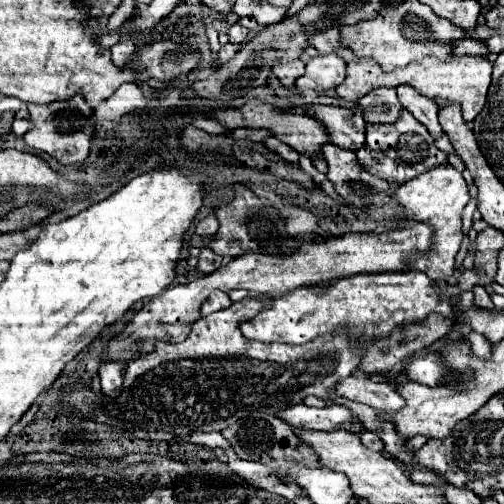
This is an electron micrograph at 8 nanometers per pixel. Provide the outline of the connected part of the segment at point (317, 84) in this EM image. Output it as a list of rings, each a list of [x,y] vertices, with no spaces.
[[[331,53],[309,59],[305,75],[297,81],[297,89],[303,91],[321,91],[321,89],[335,89],[345,79],[345,61]]]

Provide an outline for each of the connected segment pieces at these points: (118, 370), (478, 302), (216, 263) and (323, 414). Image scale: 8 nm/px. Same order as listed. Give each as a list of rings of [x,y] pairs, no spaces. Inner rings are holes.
[[[101,363],[99,377],[101,377],[101,389],[103,393],[111,393],[115,387],[121,387],[123,383],[124,367],[119,363]]]
[[[481,285],[473,287],[473,303],[475,303],[475,307],[479,307],[479,309],[493,309],[493,301],[489,299],[489,293],[487,293],[485,287],[481,287]]]
[[[203,247],[203,249],[201,249],[201,255],[199,255],[199,265],[197,265],[197,269],[199,269],[201,273],[209,275],[209,273],[217,271],[221,265],[223,265],[223,257],[215,255],[215,253],[213,253],[211,249],[207,249],[207,247]]]
[[[303,403],[279,411],[277,417],[291,427],[313,429],[313,431],[333,431],[339,429],[343,423],[351,423],[353,419],[351,411],[343,405],[327,405],[317,409],[317,407],[307,407]]]

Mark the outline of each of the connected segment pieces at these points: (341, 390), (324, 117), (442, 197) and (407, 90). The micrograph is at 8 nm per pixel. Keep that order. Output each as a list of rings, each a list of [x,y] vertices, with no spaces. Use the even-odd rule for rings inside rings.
[[[355,371],[333,387],[337,397],[357,401],[375,411],[399,411],[403,407],[401,395],[389,383],[375,383],[371,377]]]
[[[299,105],[299,107],[307,109],[307,115],[323,121],[331,141],[337,147],[357,151],[365,145],[365,121],[359,107],[353,107],[353,109],[325,107],[325,105],[319,105],[319,107]]]
[[[451,165],[445,167],[435,167],[427,173],[421,173],[413,179],[409,179],[407,183],[399,185],[395,191],[395,201],[397,207],[401,207],[403,211],[393,215],[395,221],[417,221],[417,223],[427,223],[433,227],[433,243],[427,249],[427,253],[421,251],[413,251],[405,263],[407,269],[415,269],[415,271],[423,271],[429,279],[447,279],[453,275],[455,267],[455,255],[461,247],[463,241],[463,231],[461,231],[461,211],[465,209],[467,201],[469,201],[469,191],[467,191],[467,183],[463,179],[463,175],[459,171],[455,171]]]
[[[399,87],[397,89],[397,97],[401,101],[401,105],[417,119],[421,121],[429,133],[437,139],[443,135],[443,129],[437,121],[437,113],[439,113],[439,105],[435,103],[435,99],[427,99],[423,95],[419,95],[413,87]]]

